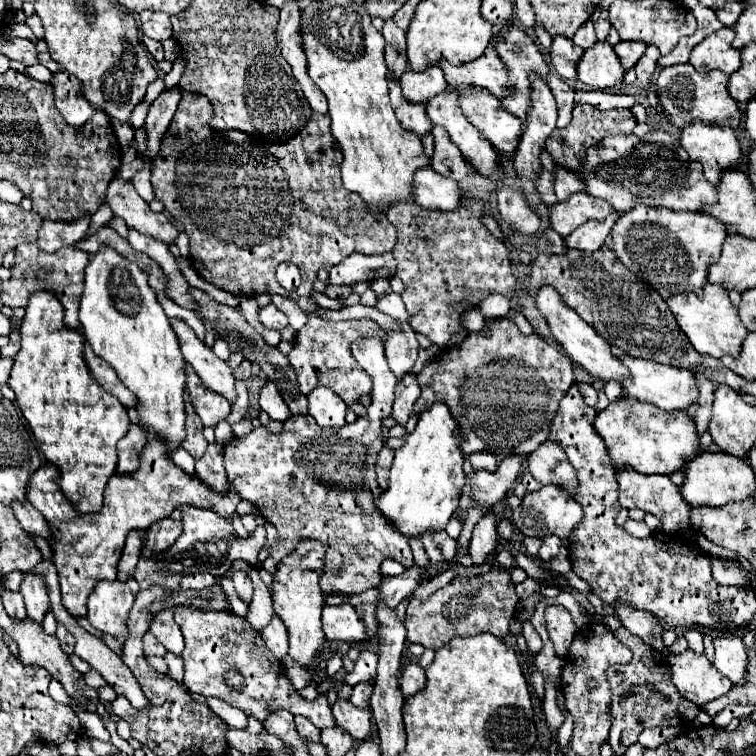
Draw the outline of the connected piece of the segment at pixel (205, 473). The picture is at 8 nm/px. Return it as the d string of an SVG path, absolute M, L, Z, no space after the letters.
M211 443L207 447L207 453L195 463L195 471L197 477L213 491L217 493L225 493L229 491L229 481L225 475L225 467L223 467L223 459L221 459L221 445L219 443Z

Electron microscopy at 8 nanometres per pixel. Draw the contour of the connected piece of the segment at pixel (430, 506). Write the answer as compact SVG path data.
M433 403L419 415L405 445L395 451L389 487L381 499L375 501L375 505L401 533L419 537L425 531L441 531L455 513L461 499L461 487L465 485L465 455L461 451L457 431L459 427L449 407L445 403Z

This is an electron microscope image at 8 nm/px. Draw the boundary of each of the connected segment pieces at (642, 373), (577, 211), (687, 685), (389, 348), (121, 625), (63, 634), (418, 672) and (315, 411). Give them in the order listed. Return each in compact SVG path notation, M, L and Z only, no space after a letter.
M623 355L621 361L631 373L631 377L621 381L621 387L623 387L625 395L635 397L641 403L651 403L651 405L667 409L667 411L673 411L673 409L685 411L699 397L699 391L695 387L695 375L691 371L669 367L669 365L661 365L661 363L647 361L647 359L633 359L629 355Z
M585 191L573 193L567 201L555 203L549 207L549 225L561 235L567 237L579 225L587 223L589 219L605 219L613 207L603 199L597 199Z
M687 649L681 655L671 655L669 665L677 691L697 707L723 697L733 687L733 683L713 667L705 653L699 655Z
M401 323L401 331L389 331L389 337L385 341L385 357L397 381L401 381L405 373L413 369L417 353L419 353L417 337L407 323Z
M101 581L89 595L89 623L119 641L127 639L127 619L133 607L133 593L121 581Z
M59 623L59 627L57 627L57 639L59 639L59 643L61 643L61 649L65 651L65 653L69 653L69 645L73 645L75 643L75 637L65 629L65 625L61 625Z
M415 663L407 665L401 673L401 693L403 693L403 697L415 695L423 687L425 687L425 671Z
M315 387L309 395L309 415L321 427L341 427L345 425L347 405L329 389Z

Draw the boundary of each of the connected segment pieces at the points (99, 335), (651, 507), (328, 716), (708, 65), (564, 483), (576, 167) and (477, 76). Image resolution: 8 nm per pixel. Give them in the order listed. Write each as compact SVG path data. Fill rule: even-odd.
M101 243L85 269L79 321L93 353L105 359L117 371L123 385L137 395L141 421L163 435L167 453L171 455L185 437L181 397L181 391L185 393L185 359L171 321L149 285L149 273Z
M625 469L621 473L617 473L617 483L619 483L619 503L625 509L643 509L647 513L653 513L661 523L663 523L663 531L671 533L679 531L681 525L685 525L687 529L691 529L691 519L689 519L689 511L691 507L681 499L681 493L677 489L677 485L665 477L665 475L641 475L637 471Z
M189 607L175 609L175 623L181 627L185 637L185 651L181 655L185 677L183 683L191 693L201 693L205 697L219 697L229 705L255 715L259 721L265 721L273 711L287 709L293 715L307 717L315 727L335 727L331 705L327 695L319 695L313 701L303 699L295 687L289 683L289 677L269 649L263 645L261 633L255 631L245 617L239 617L231 611L189 611ZM229 669L235 669L243 677L241 689L231 689L225 683Z
M729 27L719 29L717 33L709 35L699 45L693 47L689 63L697 71L719 69L719 71L731 75L741 65L739 51L733 49L733 45L731 45L733 39L735 39L735 31L733 29L729 29Z
M547 439L529 455L529 471L541 485L555 485L567 491L571 497L577 493L577 477L565 451L555 441Z
M577 105L573 109L573 119L569 123L569 127L565 129L555 129L553 135L547 139L547 145L545 149L551 153L553 161L559 165L559 167L565 167L569 171L575 171L579 173L581 167L583 167L583 159L587 155L587 149L589 147L595 147L603 137L607 135L631 135L633 129L635 129L637 121L633 117L633 113L629 109L609 109L609 111L601 111L593 105Z
M487 47L485 53L469 63L453 65L445 59L441 59L441 69L445 73L445 79L449 87L463 89L463 87L485 87L491 95L503 97L505 85L507 85L507 67L497 57L497 51L493 47Z

